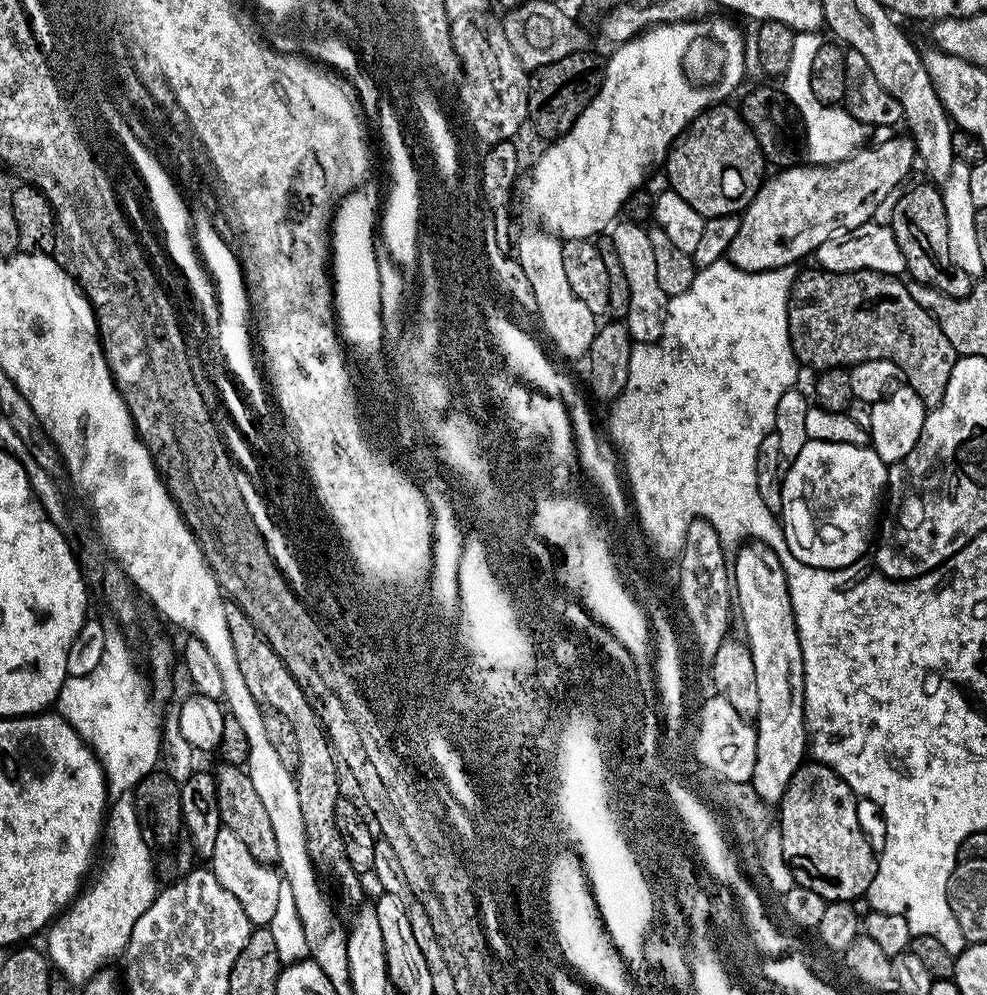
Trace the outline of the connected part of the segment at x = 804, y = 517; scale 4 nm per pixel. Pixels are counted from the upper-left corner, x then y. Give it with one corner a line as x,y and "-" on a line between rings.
808,439
798,458
787,465
782,476
782,510
778,516
782,521
790,554
798,558
798,562
815,568
848,568
857,563
867,548
869,551
878,524
876,507
879,504
881,507
888,486
888,469
889,465
878,458
871,446
850,446
842,442

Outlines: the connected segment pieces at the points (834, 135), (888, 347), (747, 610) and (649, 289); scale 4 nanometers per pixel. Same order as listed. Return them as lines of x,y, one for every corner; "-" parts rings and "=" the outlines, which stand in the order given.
798,32
796,33
796,37
794,38
794,58
792,59
792,65
790,66
790,70
787,74
782,78
782,91
791,107
794,109
795,115
796,112
800,115
800,120
804,123
804,140
802,136
802,144
808,147
808,156
807,159
814,164
837,164
838,162
842,162
846,158
850,158
853,154
860,151
862,146
867,145
870,140
870,132
867,127
862,126
858,121
853,120
852,116
845,110
843,107
834,105
834,104
823,104
822,102
818,102
818,98
814,98
814,90
810,90
810,78
808,77
808,70
805,67
804,63
814,54
818,54
818,50
820,49
822,43
822,36
820,32
=
816,272
799,273
792,286
792,295
788,306
788,329
790,342
797,361
808,368
842,368
871,360
889,360
900,367
901,377
907,387
922,398
925,409
937,408
946,394
946,382
950,382
950,370
958,353
950,346
950,338
942,334
938,322
931,312
922,310
914,298
910,298
907,283
896,276
880,272
=
744,542
735,549
736,560
731,561
730,576
734,581
734,604
738,616
744,619
743,639
752,649
754,674
758,678
758,710
754,717
756,729
756,757
751,784
765,805
779,805
790,786
790,778
805,763
808,747
808,728
804,725
804,659
796,629
796,615
792,613
788,576
782,562
770,546
759,542
=
621,219
611,225
610,235
614,242
614,250
618,250
618,259
622,262
626,286
630,286
630,306
626,317
628,332
636,344
656,344
662,338
670,297
658,283
654,246
648,237
648,228
632,220

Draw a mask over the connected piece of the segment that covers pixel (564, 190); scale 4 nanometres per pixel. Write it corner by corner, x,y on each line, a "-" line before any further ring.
705,18
702,20
679,20
676,24
658,24
654,28
649,28
647,32
642,32
638,36
633,36
624,44
615,49
612,57
607,57
604,66
604,81
600,84
600,92
582,110
578,122
565,136
558,140
553,140
547,145
548,148
536,160
536,165
532,168
532,177
528,180
528,185
524,188
524,200
528,203
530,211
536,215
536,220
541,229
551,232
553,236
561,241
566,240
592,240
599,237
621,215
626,198
630,198
632,192
641,187
644,175
648,172
651,164
656,164
665,159
668,149
676,141
677,136
687,128
688,124
695,116
702,114
707,108
713,108
716,104
723,104
729,99
728,95
739,86
744,80
744,36
728,20
716,20
717,18

